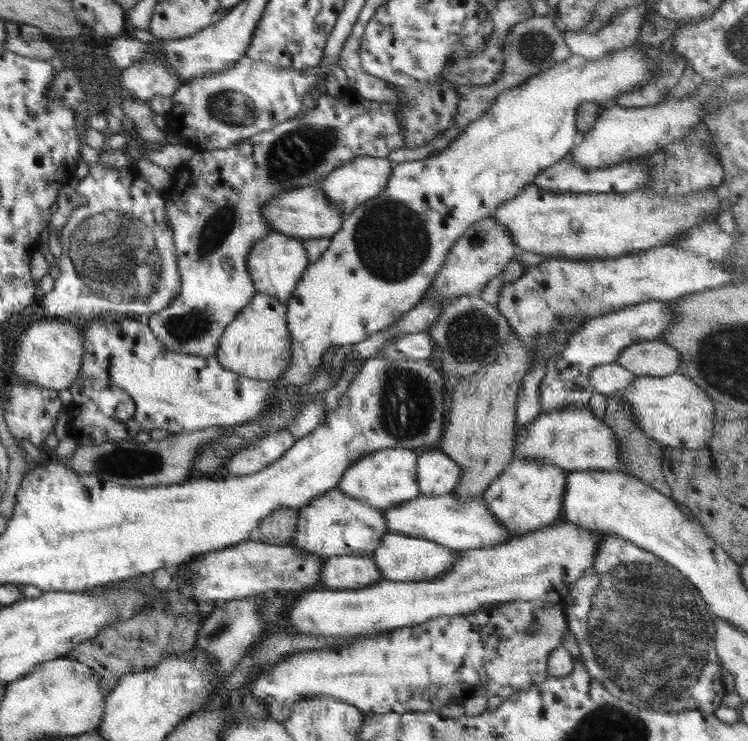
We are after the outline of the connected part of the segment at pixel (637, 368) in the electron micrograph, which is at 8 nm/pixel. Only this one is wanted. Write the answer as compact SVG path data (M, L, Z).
M660 339L636 342L621 350L618 365L638 377L666 376L680 368L680 353Z

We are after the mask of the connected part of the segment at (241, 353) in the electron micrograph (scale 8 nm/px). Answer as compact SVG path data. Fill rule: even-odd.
M257 293L224 330L213 354L222 367L251 379L274 381L292 364L292 337L286 321L285 304L272 296Z

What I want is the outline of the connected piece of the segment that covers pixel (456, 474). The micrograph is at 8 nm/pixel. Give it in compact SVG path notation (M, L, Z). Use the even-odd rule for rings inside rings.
M432 450L419 451L416 481L422 495L452 493L462 478L462 467L448 455Z

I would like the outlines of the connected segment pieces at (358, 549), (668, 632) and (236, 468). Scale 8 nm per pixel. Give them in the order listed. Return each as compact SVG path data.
M330 488L322 496L298 509L297 530L292 545L323 557L370 554L388 534L383 509L374 508L338 488Z
M614 531L600 532L598 551L592 565L568 589L568 594L558 602L566 614L568 630L576 637L580 660L588 673L609 694L654 712L695 709L714 715L722 706L722 699L728 692L720 679L714 616L697 588L676 567Z
M287 429L268 434L256 443L248 445L246 449L234 453L228 459L225 468L229 476L256 474L276 462L296 441L297 439Z

